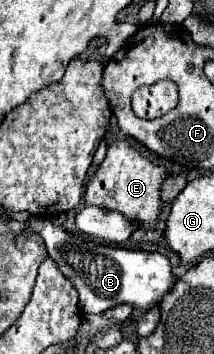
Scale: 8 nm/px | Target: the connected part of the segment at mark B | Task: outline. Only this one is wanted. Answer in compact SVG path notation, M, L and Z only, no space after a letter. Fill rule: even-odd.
M31 217L25 231L27 235L41 235L45 239L49 257L77 289L81 311L103 313L121 303L131 303L135 309L149 309L157 305L173 285L169 259L161 253L103 245L93 239L73 235L53 221L39 217Z

